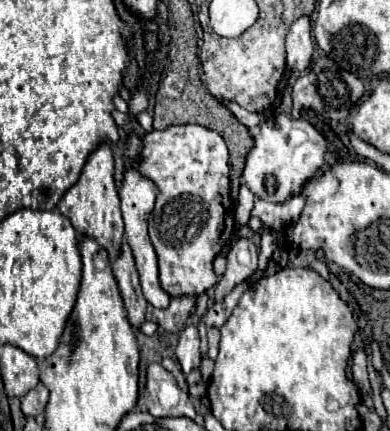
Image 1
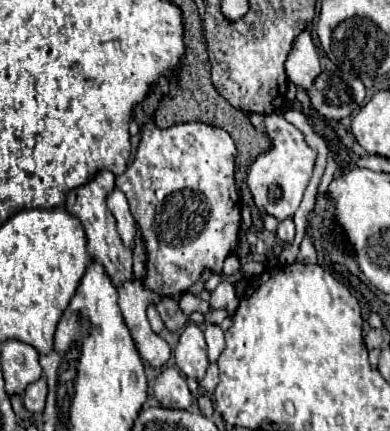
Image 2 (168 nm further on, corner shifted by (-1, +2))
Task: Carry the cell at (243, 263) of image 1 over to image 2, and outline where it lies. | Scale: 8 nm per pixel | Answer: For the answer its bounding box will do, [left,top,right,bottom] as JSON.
[209,280,239,312]

